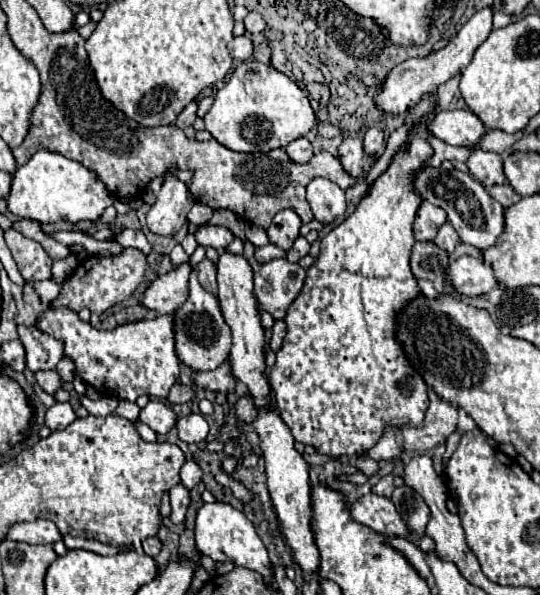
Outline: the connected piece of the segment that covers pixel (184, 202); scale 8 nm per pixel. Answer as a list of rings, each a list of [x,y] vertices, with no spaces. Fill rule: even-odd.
[[[175,169],[167,171],[167,181],[163,183],[157,201],[147,213],[147,227],[151,233],[161,237],[173,237],[187,221],[187,213],[195,203],[189,195],[185,183],[173,177]]]

